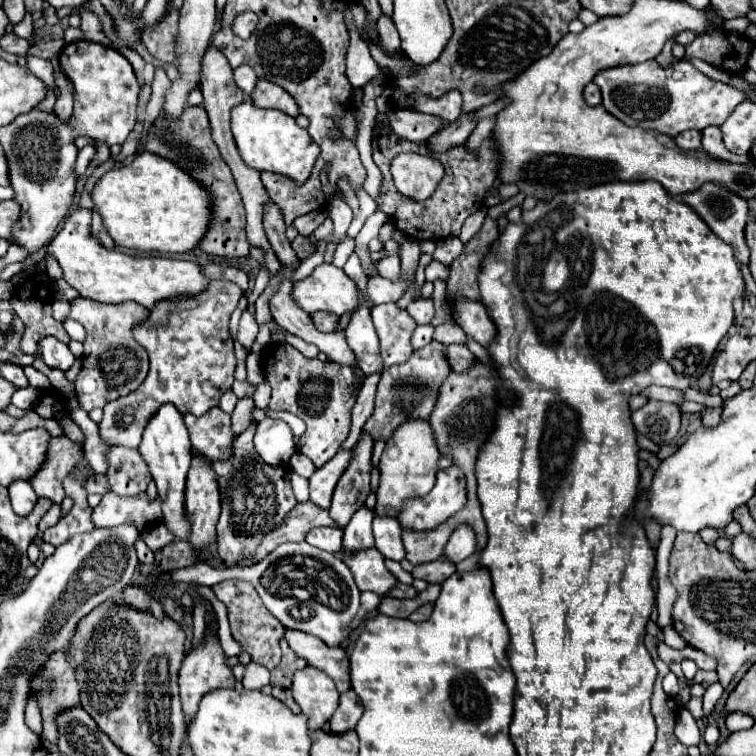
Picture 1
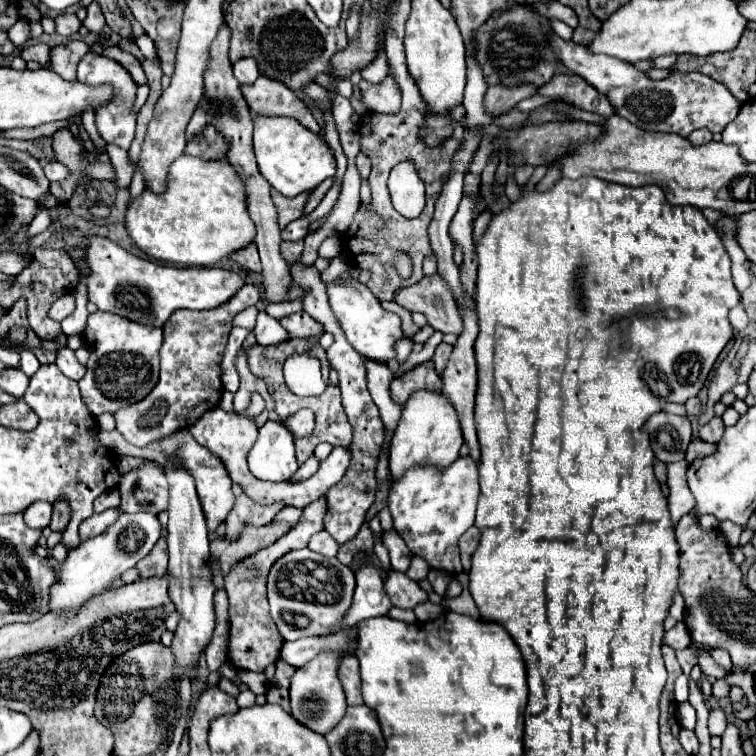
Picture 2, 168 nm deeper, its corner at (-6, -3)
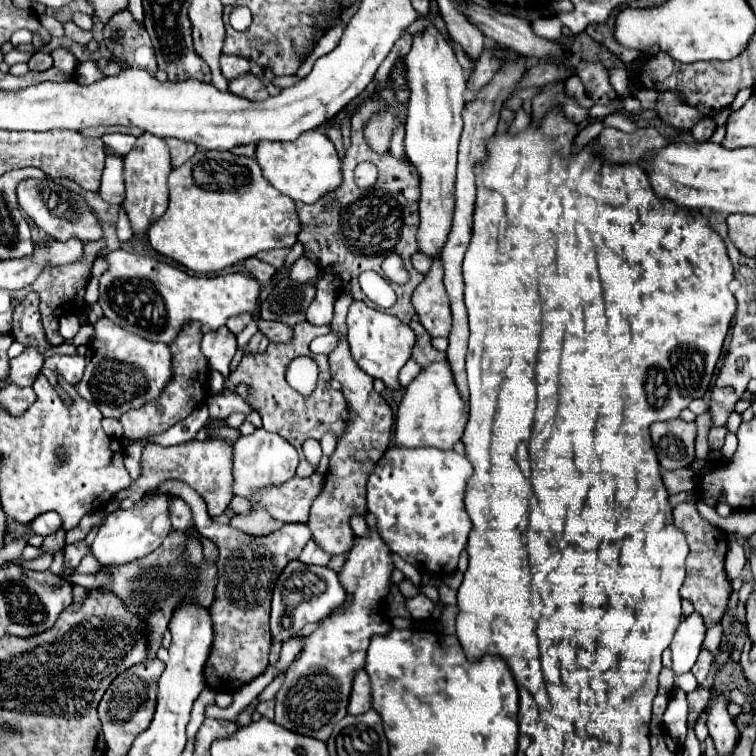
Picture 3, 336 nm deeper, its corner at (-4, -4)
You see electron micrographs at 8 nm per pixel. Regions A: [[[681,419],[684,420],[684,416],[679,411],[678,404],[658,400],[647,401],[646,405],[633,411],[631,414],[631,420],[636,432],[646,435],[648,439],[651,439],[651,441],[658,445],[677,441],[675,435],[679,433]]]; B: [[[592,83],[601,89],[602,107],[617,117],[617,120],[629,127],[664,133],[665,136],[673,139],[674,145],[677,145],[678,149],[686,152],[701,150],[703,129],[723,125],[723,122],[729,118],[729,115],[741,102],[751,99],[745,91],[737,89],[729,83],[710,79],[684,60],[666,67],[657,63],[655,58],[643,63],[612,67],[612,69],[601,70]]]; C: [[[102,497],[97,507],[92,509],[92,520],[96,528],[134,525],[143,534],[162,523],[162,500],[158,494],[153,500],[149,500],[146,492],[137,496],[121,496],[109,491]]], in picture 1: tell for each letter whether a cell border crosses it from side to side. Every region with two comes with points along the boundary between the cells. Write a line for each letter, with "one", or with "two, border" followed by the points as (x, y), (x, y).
A: one
B: two, border (701, 132), (695, 129), (685, 130), (677, 133), (672, 138)
C: one

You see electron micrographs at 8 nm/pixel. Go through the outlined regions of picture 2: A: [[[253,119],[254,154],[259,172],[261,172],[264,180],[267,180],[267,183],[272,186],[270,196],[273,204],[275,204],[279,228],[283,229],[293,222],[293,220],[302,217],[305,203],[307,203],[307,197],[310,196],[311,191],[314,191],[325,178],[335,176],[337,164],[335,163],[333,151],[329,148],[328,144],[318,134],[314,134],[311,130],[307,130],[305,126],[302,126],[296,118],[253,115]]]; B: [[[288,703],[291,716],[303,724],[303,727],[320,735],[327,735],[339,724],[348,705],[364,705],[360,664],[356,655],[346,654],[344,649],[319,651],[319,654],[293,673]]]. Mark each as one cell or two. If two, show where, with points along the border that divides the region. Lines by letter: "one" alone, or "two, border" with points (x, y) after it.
A: two, border (272, 189), (274, 188), (287, 196), (294, 196), (303, 192), (309, 193)
B: two, border (345, 653), (339, 661), (337, 674), (348, 704)

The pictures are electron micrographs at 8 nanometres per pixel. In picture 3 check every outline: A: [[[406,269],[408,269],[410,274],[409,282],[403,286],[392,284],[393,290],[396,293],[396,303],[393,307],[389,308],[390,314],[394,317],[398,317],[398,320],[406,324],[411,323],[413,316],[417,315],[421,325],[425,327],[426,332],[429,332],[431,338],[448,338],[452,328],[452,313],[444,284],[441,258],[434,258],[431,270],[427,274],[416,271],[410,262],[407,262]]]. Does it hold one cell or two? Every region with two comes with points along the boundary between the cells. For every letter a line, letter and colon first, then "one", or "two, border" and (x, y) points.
A: two, border (424, 274), (411, 294), (411, 304), (416, 314)

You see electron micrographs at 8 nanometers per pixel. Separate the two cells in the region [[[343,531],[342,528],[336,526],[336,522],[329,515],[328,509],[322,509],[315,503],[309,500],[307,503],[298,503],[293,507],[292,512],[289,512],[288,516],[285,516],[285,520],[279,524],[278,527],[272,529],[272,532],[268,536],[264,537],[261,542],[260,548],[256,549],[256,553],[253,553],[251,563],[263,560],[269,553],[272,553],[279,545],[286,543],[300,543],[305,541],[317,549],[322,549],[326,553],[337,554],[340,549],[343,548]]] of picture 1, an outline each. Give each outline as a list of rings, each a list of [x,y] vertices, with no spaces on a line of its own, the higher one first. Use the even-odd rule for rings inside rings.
[[[311,500],[307,503],[298,503],[293,507],[292,512],[285,516],[285,520],[278,527],[272,529],[268,536],[264,537],[260,548],[257,548],[256,553],[253,553],[251,563],[263,560],[279,545],[305,541],[311,529],[324,526],[336,526],[328,509],[318,507]]]
[[[324,526],[311,529],[305,542],[326,553],[337,554],[343,548],[343,531],[338,526]]]

